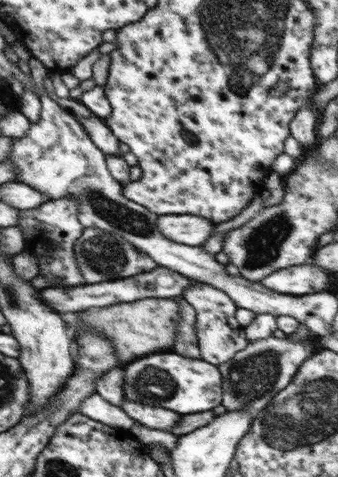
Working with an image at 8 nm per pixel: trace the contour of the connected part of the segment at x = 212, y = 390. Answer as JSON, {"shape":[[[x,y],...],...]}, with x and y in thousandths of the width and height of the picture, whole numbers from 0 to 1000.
{"shape":[[[500,734],[414,746],[364,765],[361,774],[367,834],[379,839],[494,855],[538,870],[627,860],[654,847],[654,780],[595,751],[556,751]]]}

